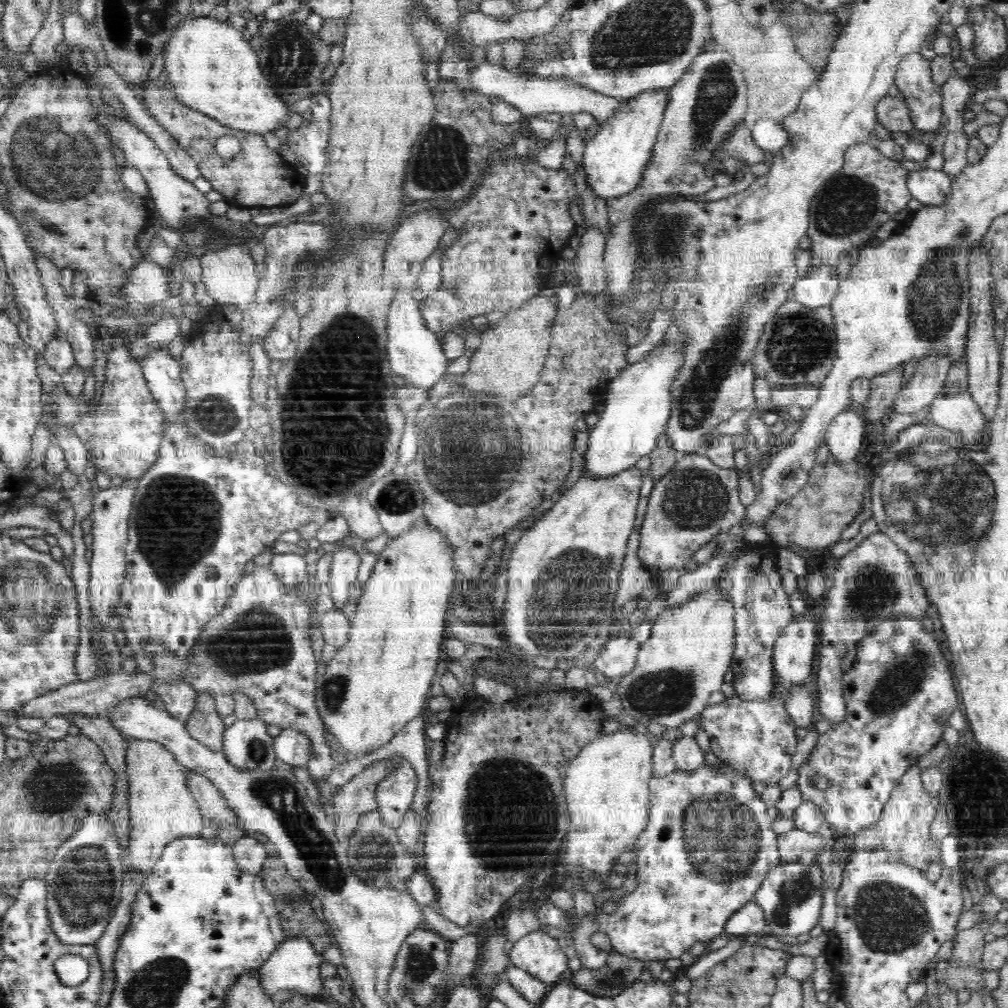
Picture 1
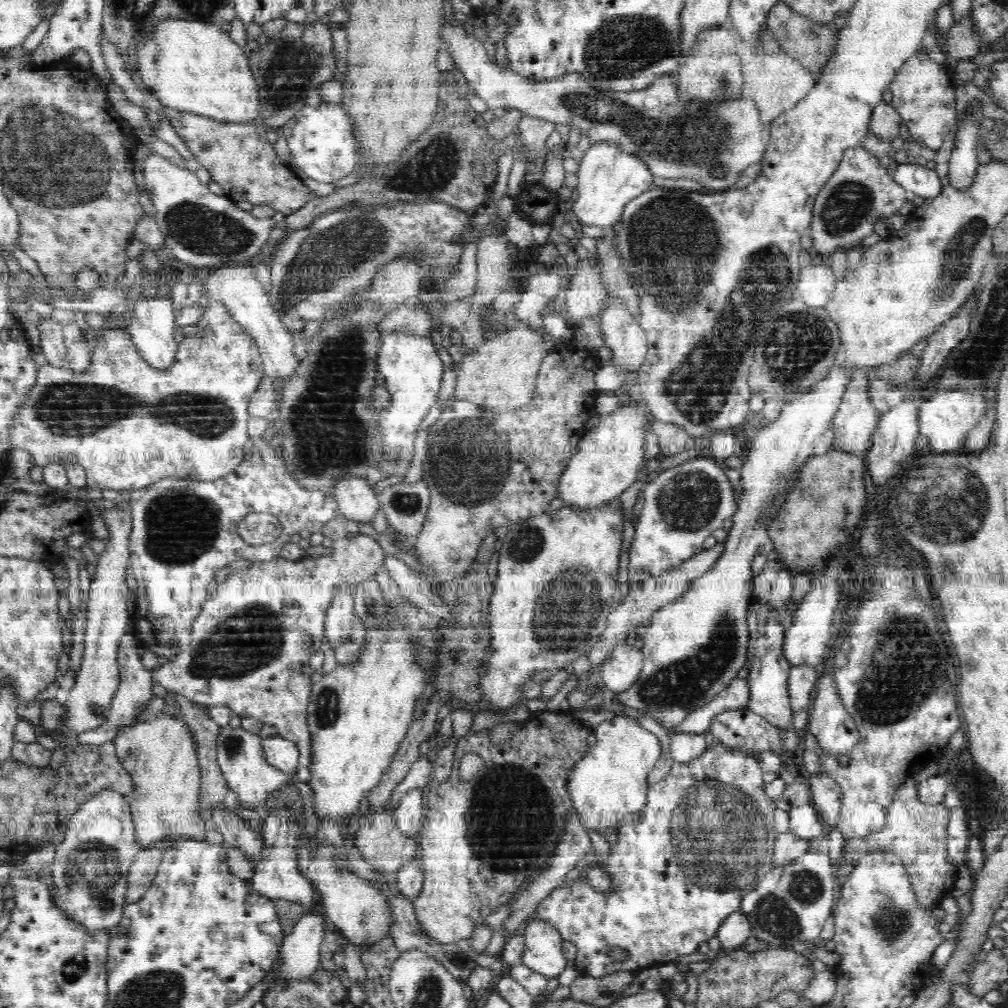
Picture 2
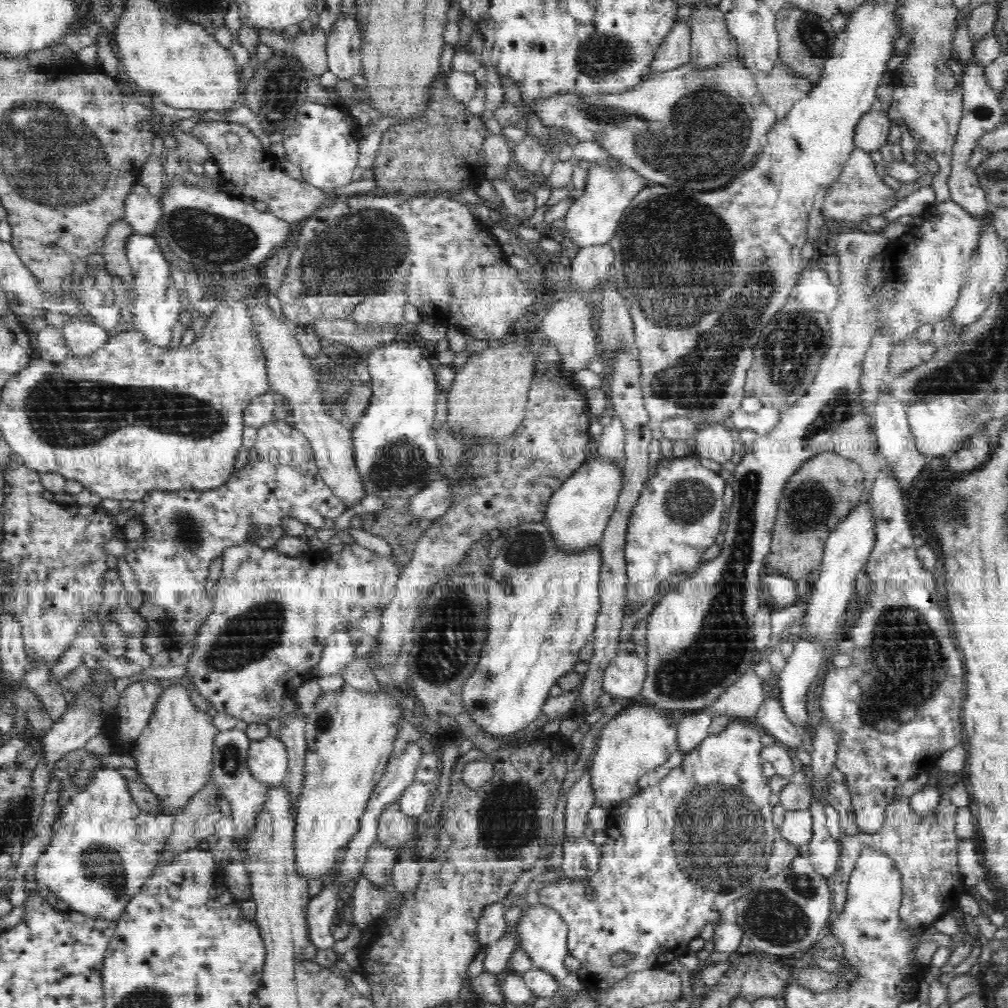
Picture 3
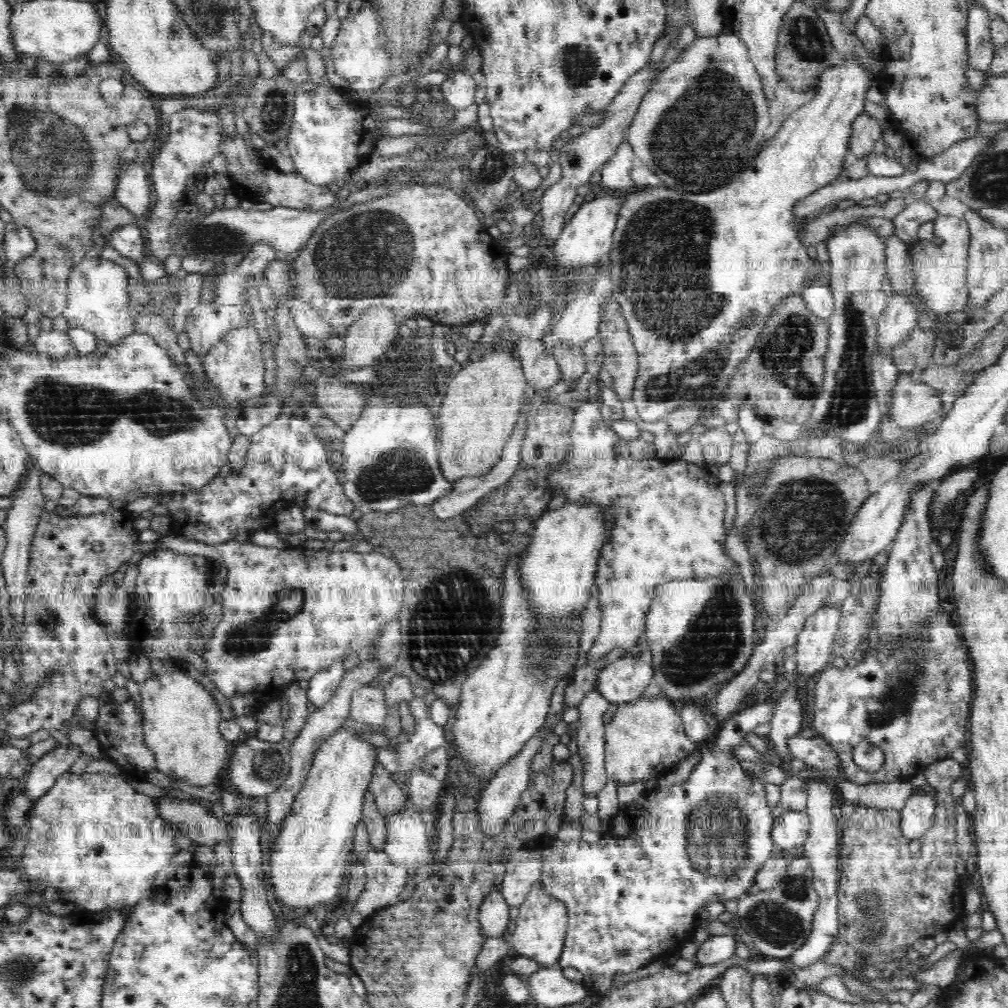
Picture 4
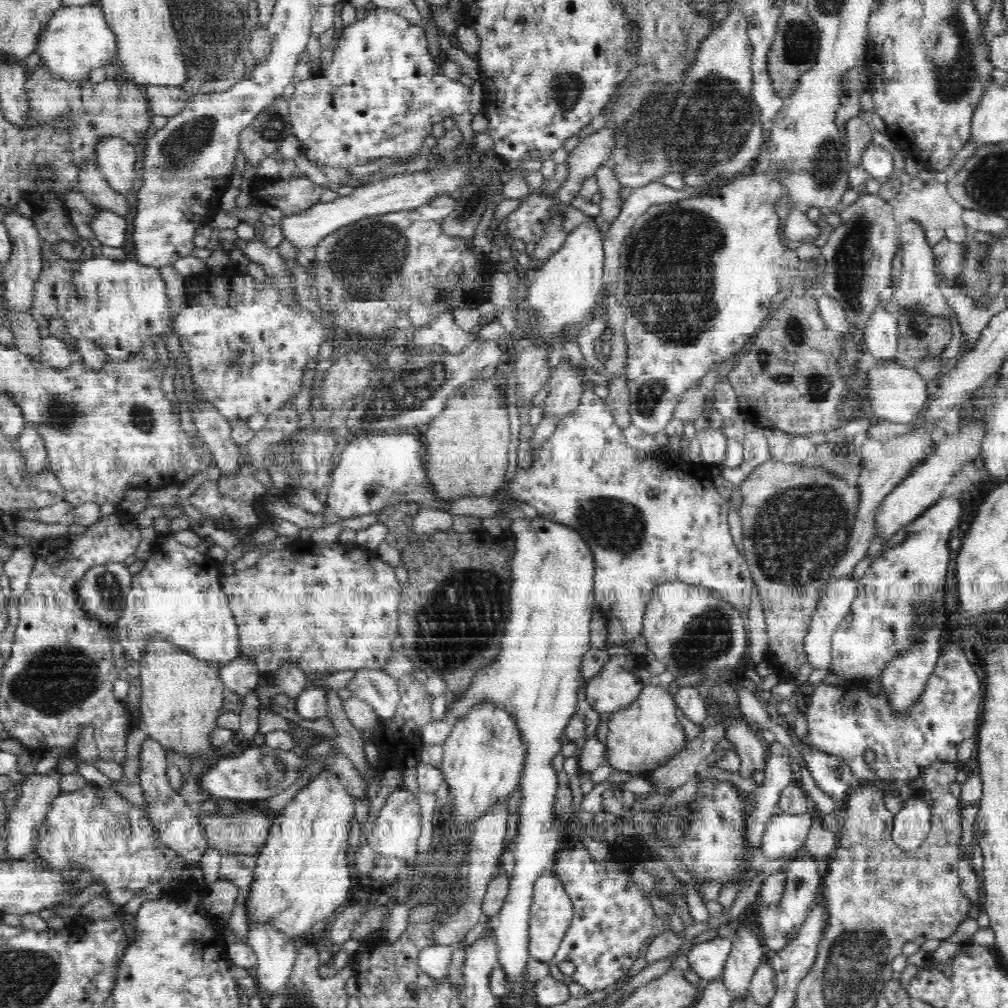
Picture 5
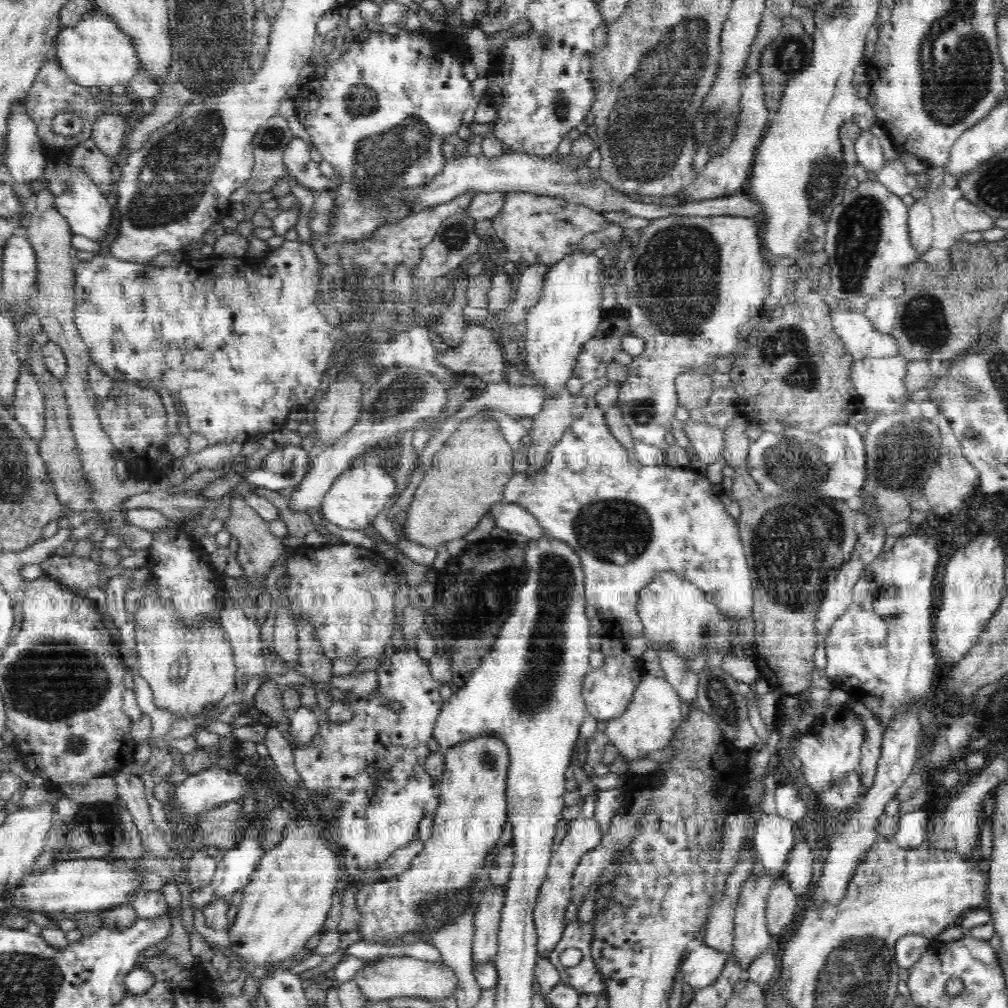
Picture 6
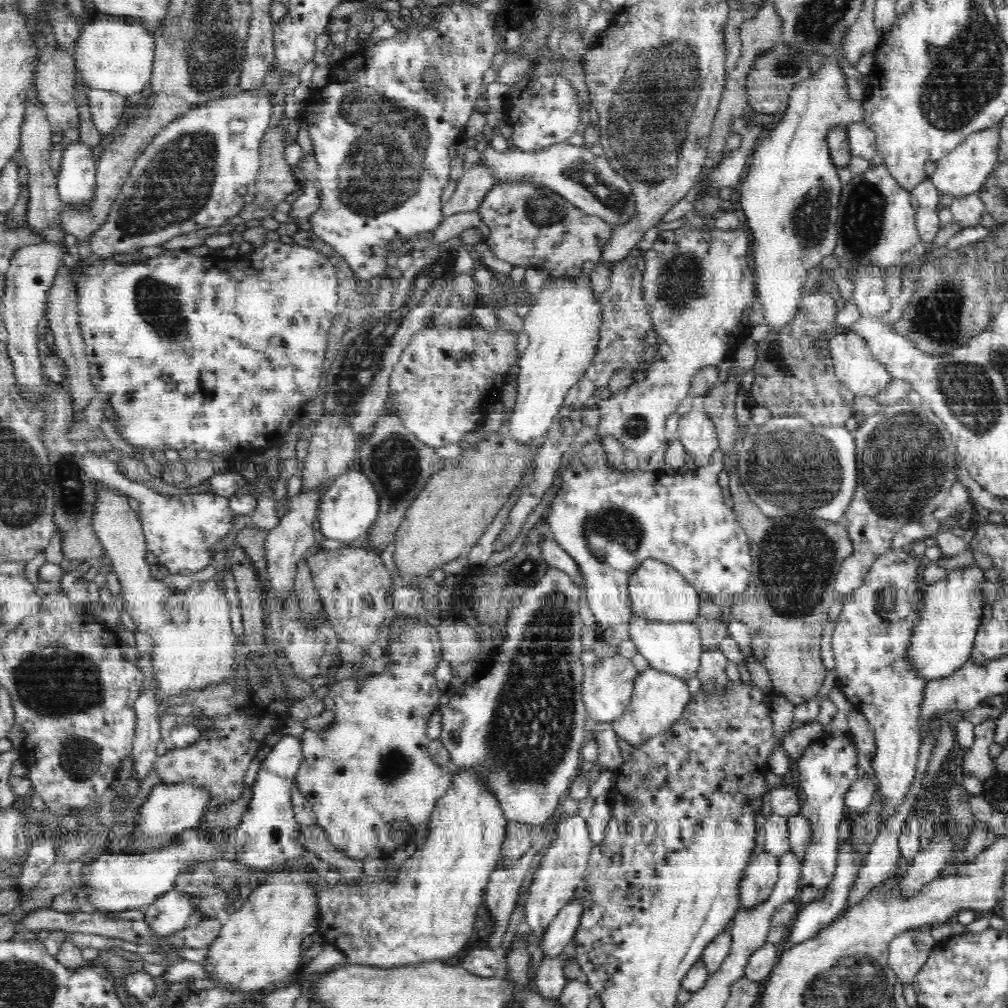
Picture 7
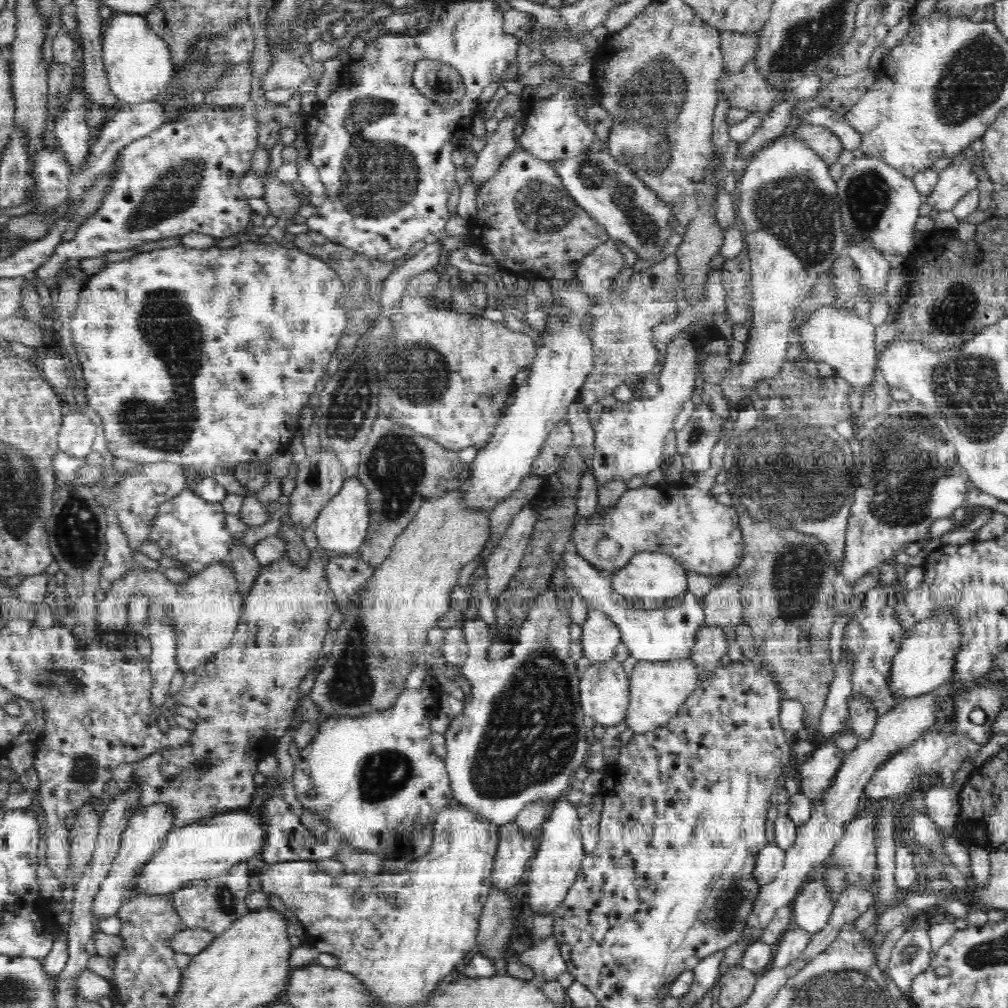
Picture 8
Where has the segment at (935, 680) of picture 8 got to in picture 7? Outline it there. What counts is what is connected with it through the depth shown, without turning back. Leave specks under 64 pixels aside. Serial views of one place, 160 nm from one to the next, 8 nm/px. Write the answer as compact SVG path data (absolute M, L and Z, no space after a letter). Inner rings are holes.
M974 566L964 568L962 572L954 572L946 580L937 581L934 585L922 589L924 606L912 636L908 655L928 681L950 676L969 660L986 606L984 596L980 592L982 582L984 574L978 566Z

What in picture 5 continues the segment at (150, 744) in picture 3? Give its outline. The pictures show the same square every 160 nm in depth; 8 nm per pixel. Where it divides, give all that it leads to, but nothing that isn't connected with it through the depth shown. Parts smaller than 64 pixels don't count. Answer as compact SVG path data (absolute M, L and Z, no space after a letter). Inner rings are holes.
M152 637L145 644L145 655L139 660L139 667L141 724L148 726L149 737L170 750L188 754L188 758L202 754L212 760L214 743L210 736L217 727L216 719L224 711L226 688L218 675L221 667L200 661L160 637Z

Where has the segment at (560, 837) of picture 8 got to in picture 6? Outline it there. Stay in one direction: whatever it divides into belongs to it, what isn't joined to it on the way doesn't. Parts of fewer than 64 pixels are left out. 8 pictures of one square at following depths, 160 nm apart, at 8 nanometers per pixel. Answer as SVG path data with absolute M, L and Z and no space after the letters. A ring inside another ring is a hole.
M579 816L569 822L568 832L560 842L560 846L552 852L551 862L547 870L547 877L540 887L534 911L534 923L537 933L537 952L539 956L547 957L555 949L558 941L563 937L567 925L566 910L571 904L572 878L574 870L580 860L600 844L602 832L595 818Z

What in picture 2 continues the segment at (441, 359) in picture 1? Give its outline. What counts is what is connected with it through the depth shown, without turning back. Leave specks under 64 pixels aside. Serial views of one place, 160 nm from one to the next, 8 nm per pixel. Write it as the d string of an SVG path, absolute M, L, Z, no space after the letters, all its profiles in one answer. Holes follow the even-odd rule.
M389 332L382 337L378 365L384 386L390 392L390 406L380 412L380 425L385 437L384 455L381 455L378 472L386 476L408 474L414 460L414 442L422 420L436 402L445 372L444 364L430 336L412 335L411 332Z

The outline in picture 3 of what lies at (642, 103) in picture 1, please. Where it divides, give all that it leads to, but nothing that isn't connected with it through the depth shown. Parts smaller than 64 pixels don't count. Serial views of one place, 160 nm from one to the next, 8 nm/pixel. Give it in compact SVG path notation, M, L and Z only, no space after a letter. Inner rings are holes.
M592 164L587 170L587 183L583 194L572 203L565 215L563 235L579 248L604 244L614 238L615 230L627 206L634 197L651 183L643 175L632 170L606 170Z

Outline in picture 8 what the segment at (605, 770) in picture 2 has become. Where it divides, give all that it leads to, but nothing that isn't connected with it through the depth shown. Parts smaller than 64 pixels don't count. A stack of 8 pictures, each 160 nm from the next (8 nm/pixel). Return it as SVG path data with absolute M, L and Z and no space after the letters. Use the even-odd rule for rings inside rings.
M691 658L667 661L638 661L629 674L630 702L625 724L634 733L650 733L667 724L679 713L679 708L686 702L698 686L698 670Z

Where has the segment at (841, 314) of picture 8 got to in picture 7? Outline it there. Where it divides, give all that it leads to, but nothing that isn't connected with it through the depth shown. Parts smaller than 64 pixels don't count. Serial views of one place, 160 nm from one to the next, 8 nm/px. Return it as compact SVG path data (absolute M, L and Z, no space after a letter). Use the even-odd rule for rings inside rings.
M848 328L842 329L841 334L836 334L836 337L832 338L831 356L836 377L848 391L855 395L874 398L882 390L886 390L893 380L891 372L888 372L884 364L874 358L865 340L858 334L850 333Z

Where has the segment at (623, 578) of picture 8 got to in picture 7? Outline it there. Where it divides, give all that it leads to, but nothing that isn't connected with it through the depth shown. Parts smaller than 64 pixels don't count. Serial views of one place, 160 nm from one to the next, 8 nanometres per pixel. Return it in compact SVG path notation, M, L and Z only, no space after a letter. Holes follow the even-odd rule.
M648 559L635 570L628 581L631 592L631 609L635 617L650 621L662 621L665 624L691 622L698 624L702 618L700 594L692 584L664 562Z

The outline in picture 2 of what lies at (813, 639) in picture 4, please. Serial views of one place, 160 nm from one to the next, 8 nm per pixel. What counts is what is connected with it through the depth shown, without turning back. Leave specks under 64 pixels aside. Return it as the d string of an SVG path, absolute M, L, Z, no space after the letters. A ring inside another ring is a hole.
M792 666L789 670L789 701L792 707L792 726L804 728L810 718L810 692L818 680L816 667Z

